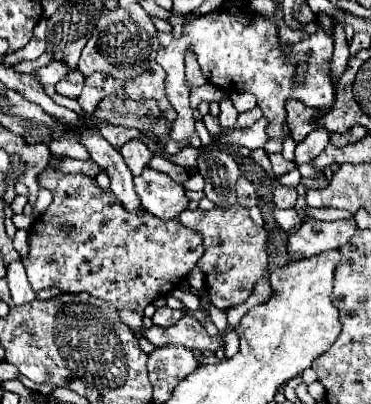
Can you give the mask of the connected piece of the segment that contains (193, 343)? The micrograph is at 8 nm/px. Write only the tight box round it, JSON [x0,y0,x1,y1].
[139,314,225,350]

